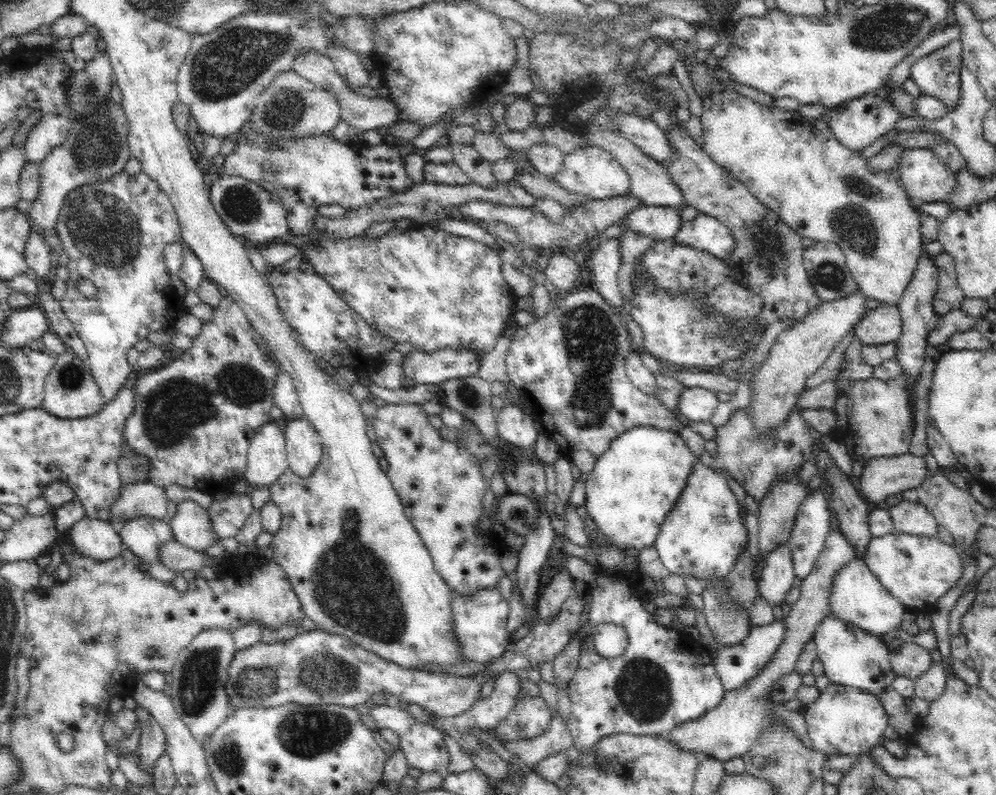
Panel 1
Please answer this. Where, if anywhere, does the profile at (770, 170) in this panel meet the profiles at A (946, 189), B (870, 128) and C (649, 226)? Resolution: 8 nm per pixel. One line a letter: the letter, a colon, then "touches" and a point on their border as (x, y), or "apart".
A: touches (903, 187)
B: touches (837, 138)
C: apart

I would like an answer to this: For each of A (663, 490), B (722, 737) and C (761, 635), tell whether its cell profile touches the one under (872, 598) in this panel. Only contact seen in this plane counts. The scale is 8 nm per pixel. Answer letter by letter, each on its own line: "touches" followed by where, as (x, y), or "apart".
A: apart
B: touches (833, 585)
C: apart

